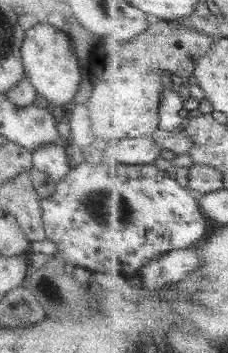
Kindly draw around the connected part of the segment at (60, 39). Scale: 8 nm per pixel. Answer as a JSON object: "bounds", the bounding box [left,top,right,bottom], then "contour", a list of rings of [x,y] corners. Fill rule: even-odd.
{"bounds":[21,24,83,107],"contour":[[[36,24],[30,30],[26,30],[21,56],[26,78],[34,86],[37,94],[47,99],[50,105],[62,107],[75,99],[83,80],[83,73],[74,44],[73,42],[70,44],[68,33],[60,32],[50,24]]]}

